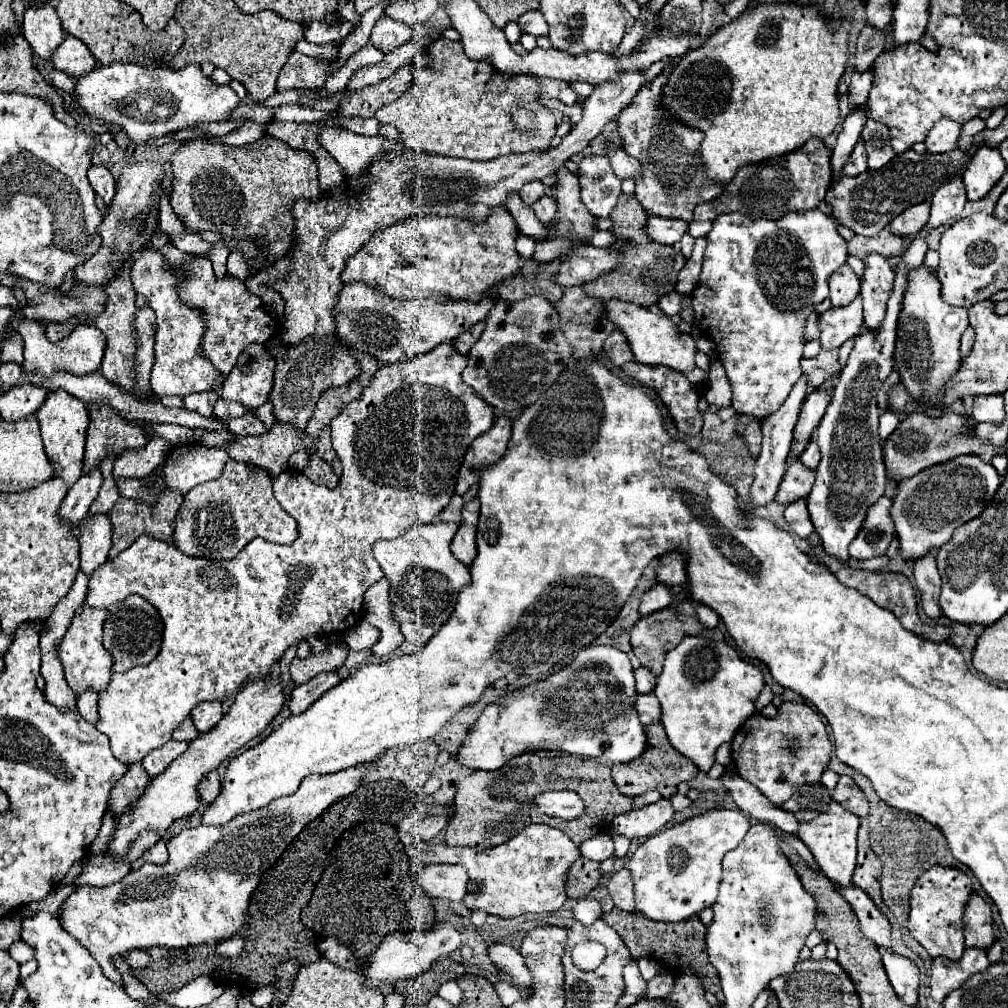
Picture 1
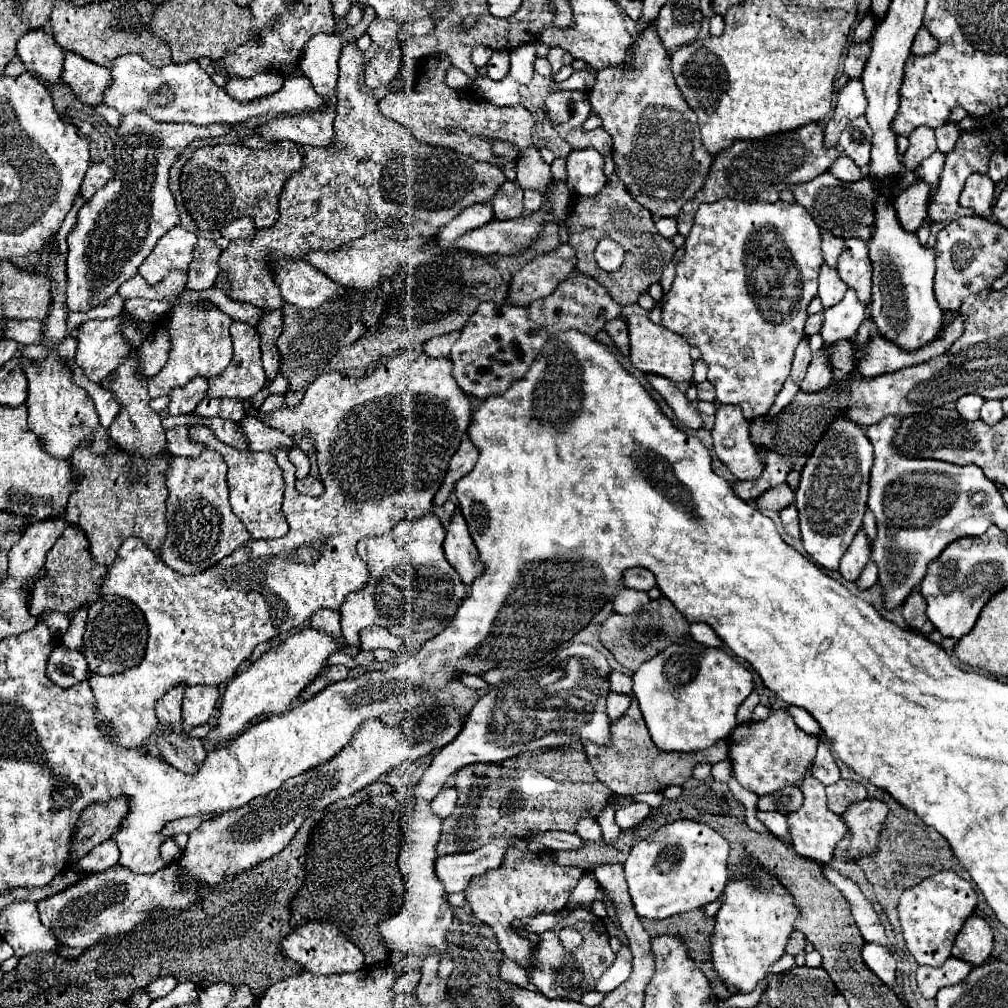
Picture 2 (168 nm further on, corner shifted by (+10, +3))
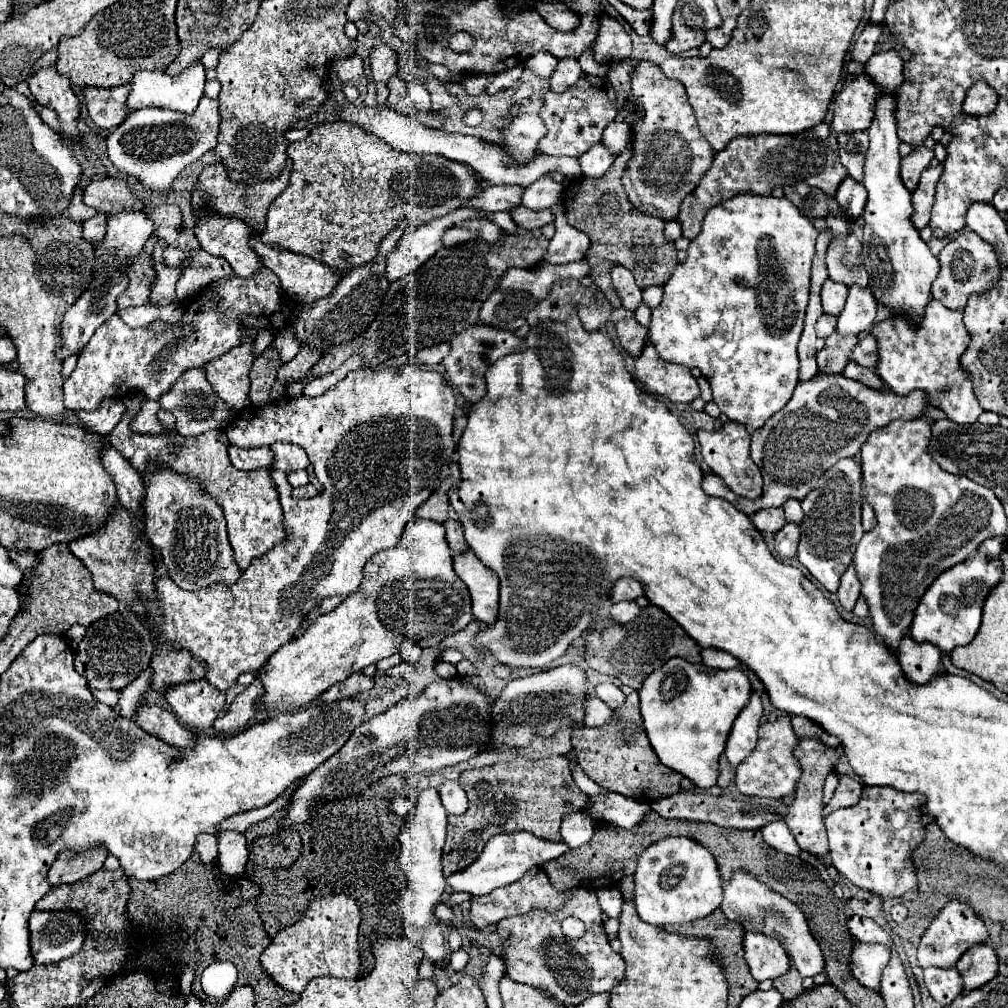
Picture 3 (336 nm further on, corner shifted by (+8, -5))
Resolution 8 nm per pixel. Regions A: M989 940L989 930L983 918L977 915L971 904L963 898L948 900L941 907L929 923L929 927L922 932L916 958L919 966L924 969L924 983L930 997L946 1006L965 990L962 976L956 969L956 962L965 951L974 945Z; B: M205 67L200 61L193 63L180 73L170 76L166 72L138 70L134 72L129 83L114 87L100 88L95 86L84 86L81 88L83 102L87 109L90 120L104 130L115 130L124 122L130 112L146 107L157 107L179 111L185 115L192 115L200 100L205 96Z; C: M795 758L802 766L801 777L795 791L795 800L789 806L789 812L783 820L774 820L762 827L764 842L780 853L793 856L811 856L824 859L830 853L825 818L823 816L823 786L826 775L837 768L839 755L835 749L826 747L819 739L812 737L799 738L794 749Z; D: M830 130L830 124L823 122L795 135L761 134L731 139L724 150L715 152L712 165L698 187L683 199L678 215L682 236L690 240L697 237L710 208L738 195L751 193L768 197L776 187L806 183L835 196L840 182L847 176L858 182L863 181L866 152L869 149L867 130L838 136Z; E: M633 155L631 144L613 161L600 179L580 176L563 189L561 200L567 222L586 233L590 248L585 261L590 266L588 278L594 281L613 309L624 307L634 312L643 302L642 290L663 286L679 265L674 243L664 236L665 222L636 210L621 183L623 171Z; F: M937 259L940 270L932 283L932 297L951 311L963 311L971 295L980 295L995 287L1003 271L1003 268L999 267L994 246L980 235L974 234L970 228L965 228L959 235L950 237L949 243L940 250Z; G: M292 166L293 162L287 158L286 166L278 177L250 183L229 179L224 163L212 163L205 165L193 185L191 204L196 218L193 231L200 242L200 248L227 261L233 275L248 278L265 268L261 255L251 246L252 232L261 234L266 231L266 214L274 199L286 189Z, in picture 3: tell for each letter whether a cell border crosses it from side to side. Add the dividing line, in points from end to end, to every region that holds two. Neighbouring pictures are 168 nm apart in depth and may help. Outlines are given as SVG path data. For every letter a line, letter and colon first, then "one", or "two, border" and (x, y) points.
A: two, border (954, 966), (941, 968), (931, 965), (924, 969)
B: two, border (129, 83), (130, 88), (125, 99), (125, 106), (130, 111)
C: two, border (782, 820), (785, 822), (796, 845), (803, 853)
D: two, border (837, 136), (838, 158), (849, 175)
E: two, border (641, 290), (631, 272), (621, 263), (615, 263), (609, 269), (609, 274), (623, 306)
F: one
G: two, border (195, 214), (234, 216), (241, 219), (253, 231)

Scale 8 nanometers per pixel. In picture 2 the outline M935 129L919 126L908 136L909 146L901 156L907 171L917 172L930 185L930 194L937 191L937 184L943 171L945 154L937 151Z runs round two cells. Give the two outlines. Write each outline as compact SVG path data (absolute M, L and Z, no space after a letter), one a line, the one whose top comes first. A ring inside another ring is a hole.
M919 126L908 136L909 146L901 156L902 163L907 171L916 172L916 168L937 150L935 129Z
M935 151L932 155L929 155L927 159L924 159L923 163L916 168L918 176L922 176L926 182L930 185L930 194L934 195L937 191L937 184L940 180L941 171L944 167L945 154L940 151Z

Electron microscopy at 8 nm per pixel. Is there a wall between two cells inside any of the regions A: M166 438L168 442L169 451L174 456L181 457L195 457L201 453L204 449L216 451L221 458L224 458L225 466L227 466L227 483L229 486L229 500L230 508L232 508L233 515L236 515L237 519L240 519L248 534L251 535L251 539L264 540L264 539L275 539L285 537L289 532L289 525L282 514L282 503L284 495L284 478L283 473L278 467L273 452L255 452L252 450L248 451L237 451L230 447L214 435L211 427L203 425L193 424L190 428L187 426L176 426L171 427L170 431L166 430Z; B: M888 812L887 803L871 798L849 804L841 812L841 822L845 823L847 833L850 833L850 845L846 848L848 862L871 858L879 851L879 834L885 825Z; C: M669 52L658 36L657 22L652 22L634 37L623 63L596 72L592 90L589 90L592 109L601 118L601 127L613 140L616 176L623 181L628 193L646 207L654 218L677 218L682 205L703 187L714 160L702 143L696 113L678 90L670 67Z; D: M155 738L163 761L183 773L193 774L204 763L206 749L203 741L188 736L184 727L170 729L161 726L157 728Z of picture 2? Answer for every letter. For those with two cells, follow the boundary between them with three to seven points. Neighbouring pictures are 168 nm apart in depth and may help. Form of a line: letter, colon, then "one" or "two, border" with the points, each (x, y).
A: two, border (189, 428), (188, 436), (195, 443), (205, 448)
B: one
C: one
D: one

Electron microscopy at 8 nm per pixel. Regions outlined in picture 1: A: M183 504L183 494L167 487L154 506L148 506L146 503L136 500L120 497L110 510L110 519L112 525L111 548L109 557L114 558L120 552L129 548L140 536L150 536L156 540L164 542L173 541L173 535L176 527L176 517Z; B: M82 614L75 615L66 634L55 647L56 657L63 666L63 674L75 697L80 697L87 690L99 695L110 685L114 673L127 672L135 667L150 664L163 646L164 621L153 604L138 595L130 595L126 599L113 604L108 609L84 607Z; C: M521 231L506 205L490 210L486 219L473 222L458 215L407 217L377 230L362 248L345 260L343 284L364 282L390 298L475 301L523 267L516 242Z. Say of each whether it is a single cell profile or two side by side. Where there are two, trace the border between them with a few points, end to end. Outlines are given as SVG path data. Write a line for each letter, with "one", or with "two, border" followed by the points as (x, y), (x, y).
A: one
B: two, border (107, 609), (103, 622), (102, 642), (112, 654), (112, 669), (115, 672)
C: one

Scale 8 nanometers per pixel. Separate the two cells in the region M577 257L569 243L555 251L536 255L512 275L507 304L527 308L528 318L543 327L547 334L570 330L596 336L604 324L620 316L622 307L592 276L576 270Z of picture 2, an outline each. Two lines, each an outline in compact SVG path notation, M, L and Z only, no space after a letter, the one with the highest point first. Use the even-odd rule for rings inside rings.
M569 243L555 251L536 255L512 275L507 304L528 308L530 303L551 295L576 270L577 257Z
M574 270L568 279L560 283L548 297L537 299L527 308L528 318L543 327L547 334L557 334L570 330L596 336L604 324L620 316L622 307L616 303L604 287L592 276Z

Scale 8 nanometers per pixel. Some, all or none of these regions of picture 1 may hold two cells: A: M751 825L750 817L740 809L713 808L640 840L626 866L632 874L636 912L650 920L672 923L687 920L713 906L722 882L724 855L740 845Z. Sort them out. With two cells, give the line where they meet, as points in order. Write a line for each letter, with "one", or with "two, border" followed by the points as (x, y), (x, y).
A: one

